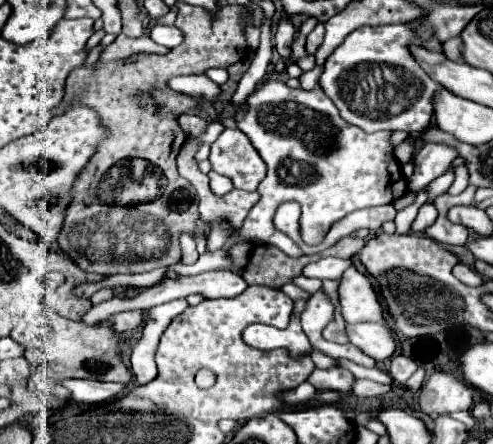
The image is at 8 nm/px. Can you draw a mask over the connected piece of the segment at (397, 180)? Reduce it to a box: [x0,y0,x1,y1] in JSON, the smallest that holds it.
[174,83,406,276]

